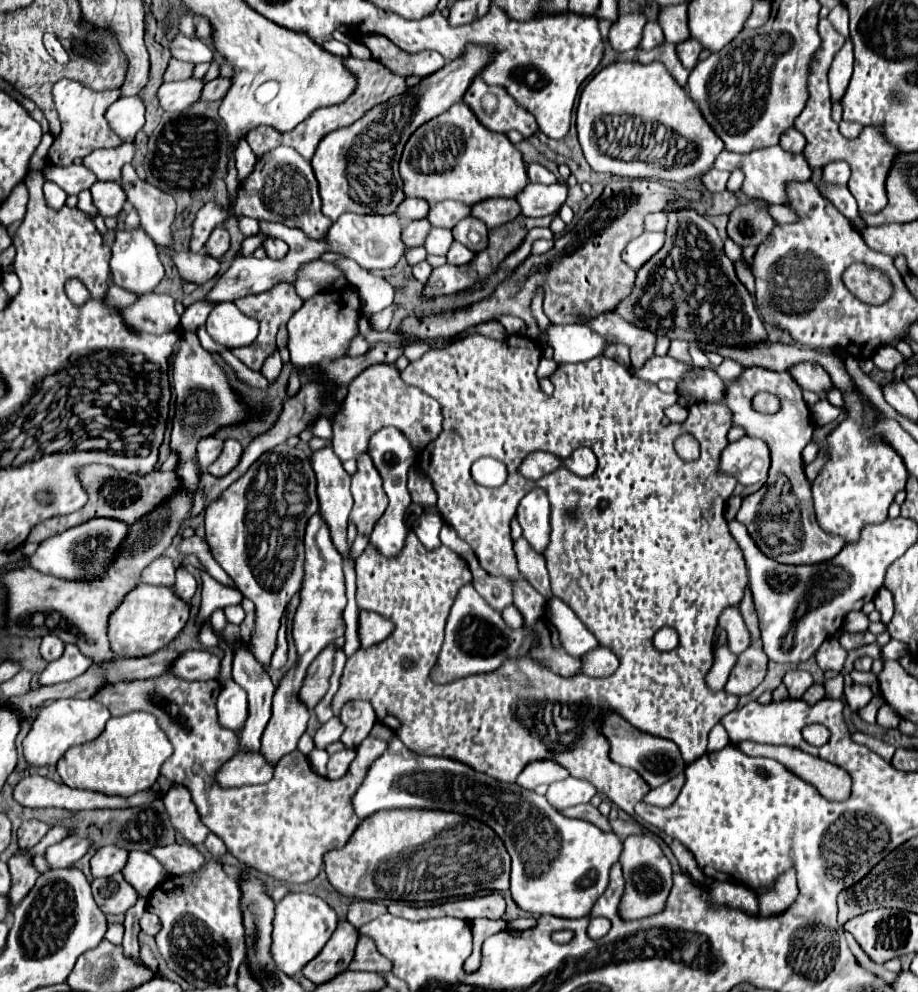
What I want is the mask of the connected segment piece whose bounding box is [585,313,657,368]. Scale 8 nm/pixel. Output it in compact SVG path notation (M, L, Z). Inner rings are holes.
M615 313L599 315L597 319L591 319L585 323L593 333L601 335L605 343L615 345L627 345L631 351L631 365L635 368L643 366L643 361L651 358L655 351L657 337L653 333L647 333L647 329L639 329L635 325L627 325L621 321L621 317L615 317Z

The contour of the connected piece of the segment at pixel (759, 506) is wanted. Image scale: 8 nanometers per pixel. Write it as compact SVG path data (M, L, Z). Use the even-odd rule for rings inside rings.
M745 367L735 381L727 383L725 403L733 413L733 427L745 429L747 437L763 439L771 451L769 479L757 493L751 493L743 499L737 519L747 527L759 549L779 563L811 565L833 559L843 549L845 541L825 535L815 521L811 485L805 479L801 465L801 451L811 441L813 423L809 417L809 407L801 397L801 389L795 385L795 381L791 381L789 373L777 373L763 367ZM759 391L773 393L781 401L781 409L773 415L755 411L751 403L755 393ZM795 519L803 519L803 535L799 533L799 529L795 529Z

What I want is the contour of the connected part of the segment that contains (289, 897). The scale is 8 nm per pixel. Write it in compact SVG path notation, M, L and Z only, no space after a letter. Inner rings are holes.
M287 893L275 907L273 941L271 941L273 961L285 975L299 973L325 947L335 927L337 915L323 899L309 893Z

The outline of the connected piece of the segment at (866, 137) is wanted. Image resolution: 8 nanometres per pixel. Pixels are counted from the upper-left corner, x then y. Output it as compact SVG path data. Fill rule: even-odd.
M827 19L819 21L819 37L821 37L821 47L815 51L815 57L809 67L809 77L807 77L809 99L805 103L805 109L795 119L795 129L801 131L807 139L803 155L813 171L823 169L835 161L849 163L851 173L853 173L853 177L849 179L849 191L857 199L859 211L861 213L879 213L879 209L883 209L883 205L887 203L887 193L883 189L883 181L887 177L887 169L891 167L895 153L899 153L899 151L895 147L887 145L887 141L883 141L883 135L879 133L879 129L865 127L857 139L847 139L839 133L837 123L831 119L831 97L829 97L829 85L827 85L827 71L833 61L833 55L845 43L845 37L841 37Z

